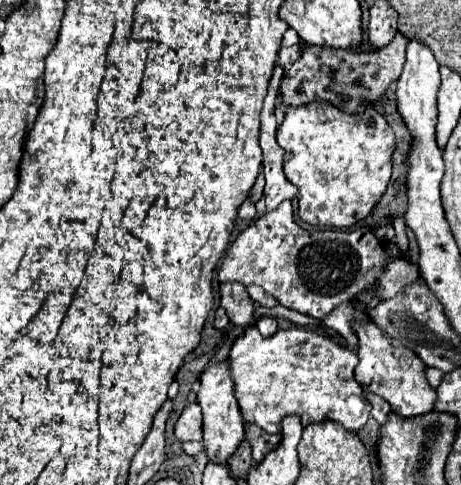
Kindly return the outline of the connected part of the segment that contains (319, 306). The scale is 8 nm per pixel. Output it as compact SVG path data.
M289 200L249 224L235 242L231 242L219 270L219 282L235 280L245 286L257 284L281 306L315 320L323 320L335 306L351 302L363 290L377 290L379 300L391 298L415 282L417 276L419 266L409 264L405 258L385 262L383 242L367 228L319 232L299 228L293 220Z

